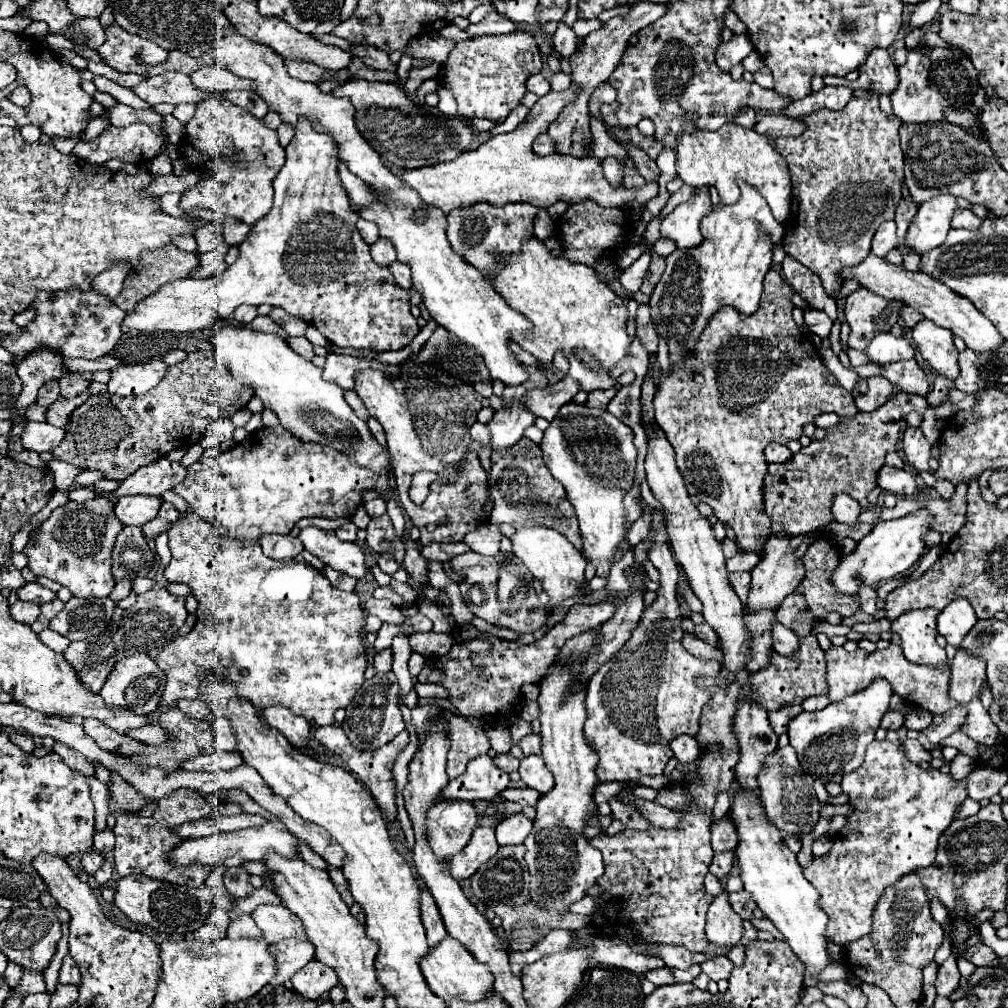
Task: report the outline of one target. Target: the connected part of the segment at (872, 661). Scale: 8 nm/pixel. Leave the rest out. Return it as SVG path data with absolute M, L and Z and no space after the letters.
M891 643L887 649L877 649L873 653L867 653L863 649L855 649L853 653L847 653L843 647L833 647L825 651L825 655L827 655L827 681L829 681L827 697L831 699L831 703L837 703L843 697L861 691L875 677L883 677L891 683L895 695L903 697L909 703L917 703L919 707L931 713L943 713L959 705L947 699L947 671L935 671L935 667L919 667L915 663L907 663L897 643Z

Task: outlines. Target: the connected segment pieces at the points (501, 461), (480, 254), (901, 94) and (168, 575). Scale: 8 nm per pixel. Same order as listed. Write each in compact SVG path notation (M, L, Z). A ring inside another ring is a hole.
M523 437L519 439L519 443L515 443L509 449L493 451L489 487L491 487L491 499L493 499L493 511L489 515L489 521L493 525L507 523L513 527L523 527L523 525L549 527L565 535L573 543L573 547L583 551L575 509L565 497L563 485L551 475L551 471L547 471L539 445Z
M479 203L467 209L455 209L447 215L449 229L447 237L455 253L469 261L479 271L485 271L485 279L491 283L491 273L497 269L495 261L503 253L517 253L523 239L533 235L533 219L537 209L529 203L507 203L503 207L491 207L489 203Z
M929 49L925 55L919 51L909 51L907 63L897 69L899 83L891 91L893 113L903 123L929 123L943 121L943 111L947 107L967 107L971 105L973 93L979 87L977 71L973 63L949 49Z
M187 513L185 517L179 517L171 529L167 531L169 535L169 549L171 549L171 561L165 567L165 579L175 581L175 583L185 583L193 597L199 601L197 607L197 625L187 633L187 635L179 635L175 637L169 645L165 645L157 657L155 663L163 669L165 677L167 677L167 687L161 699L163 707L173 707L179 699L199 699L199 683L209 675L209 671L215 671L217 675L225 677L227 681L233 683L233 687L239 691L239 695L243 695L245 699L249 699L251 703L255 703L255 707L261 707L261 711L265 707L273 707L273 705L283 705L289 711L293 711L295 715L301 715L309 721L315 721L315 725L333 725L333 713L337 709L345 709L355 693L359 691L359 687L363 685L363 673L369 665L367 661L367 653L365 653L365 643L363 643L363 627L365 627L365 613L361 607L361 601L357 597L357 593L345 593L335 589L329 579L317 571L315 567L307 565L307 563L299 563L299 561L275 561L263 555L259 545L251 545L251 547L243 547L243 543L235 543L233 539L215 539L215 535L211 535L211 525L207 521L203 521L199 515L195 513Z

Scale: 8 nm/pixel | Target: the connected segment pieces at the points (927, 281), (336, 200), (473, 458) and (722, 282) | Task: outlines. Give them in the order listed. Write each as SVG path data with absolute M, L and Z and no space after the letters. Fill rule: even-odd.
M869 255L863 263L859 263L859 267L851 267L851 271L843 271L843 277L857 279L865 289L869 289L877 295L883 295L885 299L903 301L905 305L917 309L923 317L927 317L935 325L945 327L953 335L961 337L967 343L967 347L977 353L995 351L1003 343L1003 337L999 335L995 325L991 321L987 321L987 317L979 315L979 311L975 311L975 307L969 299L955 295L955 291L951 291L947 285L939 283L937 279L931 279L925 273L911 273L905 267L895 267L875 255Z
M301 119L299 125L295 127L295 137L293 137L293 141L285 147L285 151L287 151L285 165L283 165L283 169L279 171L279 175L273 179L275 203L273 203L271 211L269 211L263 219L259 219L259 223L253 225L253 229L249 231L247 239L239 245L241 255L239 255L237 263L229 265L227 271L223 271L223 273L219 273L219 275L213 275L213 277L207 277L207 279L191 279L191 277L187 277L187 279L177 279L177 281L165 283L165 285L159 287L153 295L141 299L141 301L133 307L133 311L129 311L129 313L125 315L125 319L121 321L121 331L123 331L123 333L131 333L131 331L133 331L133 333L139 333L139 331L141 331L141 333L151 333L151 331L191 333L191 331L207 329L207 327L215 321L215 317L231 317L233 311L235 311L239 305L243 305L243 303L249 303L249 305L263 305L263 303L269 303L269 305L275 305L275 307L283 307L287 313L291 313L291 315L295 315L295 317L307 321L309 325L317 327L317 329L329 339L329 343L331 343L331 345L337 345L337 347L357 347L357 349L359 349L359 347L369 347L369 349L375 349L375 351L399 351L399 349L407 347L407 345L415 339L415 335L417 335L421 329L419 329L419 325L417 325L417 319L415 319L415 317L411 315L411 311L409 311L409 307L411 307L409 297L411 297L411 295L409 295L407 289L397 289L397 285L395 285L393 275L389 273L389 269L379 267L379 265L373 263L373 259L371 259L371 255L369 255L369 245L361 239L361 235L359 235L359 231L357 231L357 227L355 227L359 215L351 209L349 197L347 197L345 189L341 187L339 177L337 177L337 163L339 163L339 161L337 161L335 143L331 143L331 137L315 133L313 127L311 127L311 123L307 123L307 119Z
M371 369L361 371L355 377L355 393L365 403L369 415L385 429L399 503L407 511L413 525L423 531L421 543L463 541L469 531L483 525L487 521L483 507L489 501L487 475L479 457L469 451L469 429L477 421L477 413L483 405L475 399L473 387L443 371L407 371L403 379L387 379L381 371ZM415 471L437 473L437 479L429 485L431 493L421 507L409 499L409 485ZM451 473L461 475L459 479L447 481L447 475ZM443 517L449 517L451 523L435 527L435 523Z
M741 183L741 199L735 205L719 207L717 211L711 211L703 219L701 231L705 235L705 241L699 247L693 247L691 251L677 249L667 257L663 279L659 279L649 301L651 321L657 327L657 335L669 345L671 365L681 365L683 357L695 351L703 329L707 327L707 323L717 311L725 307L733 307L735 311L743 315L753 315L759 309L761 285L763 285L765 273L771 267L773 245L783 239L783 225L779 225L775 217L771 215L767 201L753 187L747 187L747 183Z

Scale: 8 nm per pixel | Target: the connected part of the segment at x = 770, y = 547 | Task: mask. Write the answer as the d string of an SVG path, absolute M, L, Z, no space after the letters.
M785 531L771 535L771 539L767 541L767 547L765 547L765 555L755 565L751 575L753 575L753 581L751 581L747 605L753 607L753 613L761 611L761 609L775 609L789 593L793 593L797 589L797 585L805 577L805 567L803 567L803 559L795 553L795 549L789 547L789 535Z

